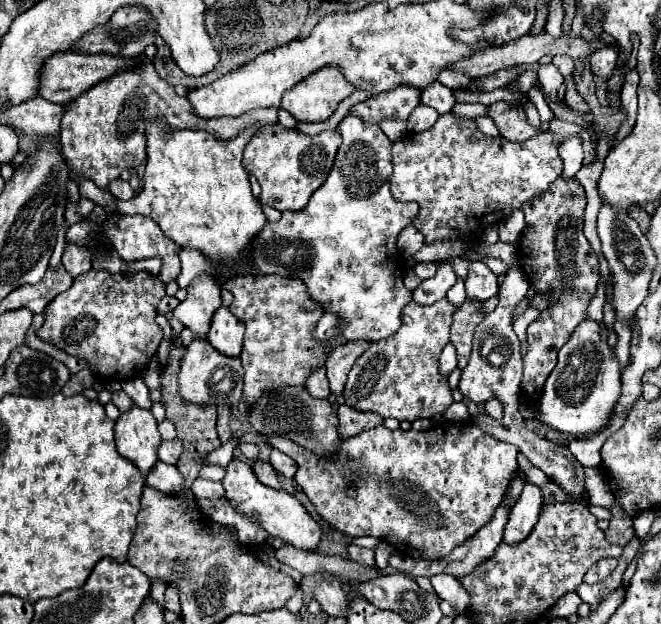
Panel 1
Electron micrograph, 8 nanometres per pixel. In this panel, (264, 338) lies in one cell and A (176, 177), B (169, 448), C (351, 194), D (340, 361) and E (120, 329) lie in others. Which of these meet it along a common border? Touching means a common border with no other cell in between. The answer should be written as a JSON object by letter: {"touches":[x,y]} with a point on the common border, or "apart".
{"A":{"touches":[234,277]},"B":"apart","C":{"touches":[292,277]},"D":{"touches":[327,357]},"E":"apart"}

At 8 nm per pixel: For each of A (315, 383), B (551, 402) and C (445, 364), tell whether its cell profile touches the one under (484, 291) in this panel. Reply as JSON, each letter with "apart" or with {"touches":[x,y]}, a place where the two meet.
{"A":"apart","B":"apart","C":"apart"}

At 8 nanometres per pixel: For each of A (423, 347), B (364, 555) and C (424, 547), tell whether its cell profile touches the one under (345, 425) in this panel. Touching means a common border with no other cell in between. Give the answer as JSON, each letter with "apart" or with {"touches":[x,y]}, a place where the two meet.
{"A":{"touches":[364,411]},"B":"apart","C":{"touches":[362,431]}}

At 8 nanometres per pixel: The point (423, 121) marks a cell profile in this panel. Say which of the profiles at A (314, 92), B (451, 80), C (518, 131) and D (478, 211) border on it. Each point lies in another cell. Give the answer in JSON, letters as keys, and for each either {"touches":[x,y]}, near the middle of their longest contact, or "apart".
{"A":"apart","B":"apart","C":"apart","D":{"touches":[425,129]}}

